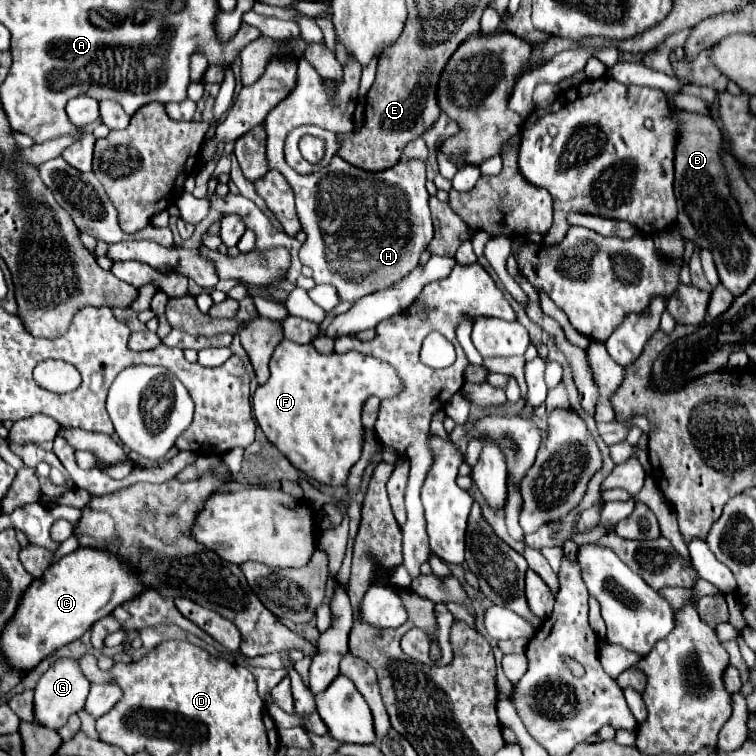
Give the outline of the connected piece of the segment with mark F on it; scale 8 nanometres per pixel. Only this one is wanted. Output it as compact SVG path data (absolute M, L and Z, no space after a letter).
M282 340L274 350L270 360L270 378L266 384L258 386L252 398L254 416L268 436L270 442L278 446L282 454L308 478L314 478L328 486L340 486L348 480L350 468L360 460L364 446L364 426L360 422L362 406L370 398L370 394L378 394L380 400L396 398L402 390L402 378L396 370L374 356L366 356L360 352L344 352L344 354L320 354L312 344L296 344L290 340Z

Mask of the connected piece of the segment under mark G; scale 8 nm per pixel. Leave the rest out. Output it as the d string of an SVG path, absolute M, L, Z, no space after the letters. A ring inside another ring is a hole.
M58 658L40 678L36 690L34 690L34 710L36 710L36 722L46 724L50 728L60 728L66 724L68 716L74 712L80 712L84 708L86 696L90 692L90 682L84 676L84 672L78 666L78 660L74 658Z

